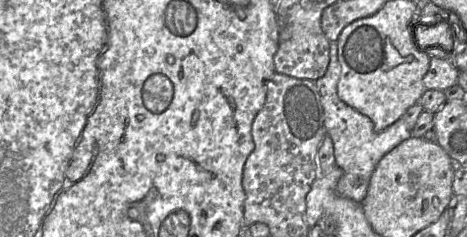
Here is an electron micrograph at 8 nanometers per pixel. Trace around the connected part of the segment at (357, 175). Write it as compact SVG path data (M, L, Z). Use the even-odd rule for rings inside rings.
M330 41L330 61L325 74L315 81L318 88L324 115L326 133L331 137L334 146L335 165L343 170L343 176L337 184L337 193L345 198L361 203L368 190L371 175L382 157L412 136L405 121L400 118L382 132L374 130L374 123L343 102L337 94L337 85L341 74L338 60L338 43Z

